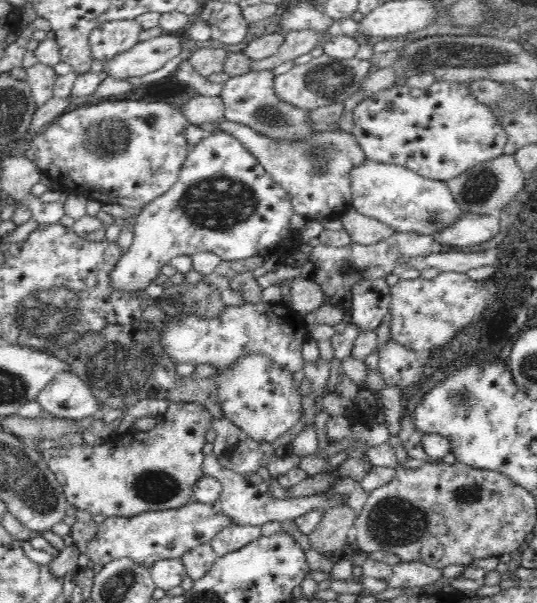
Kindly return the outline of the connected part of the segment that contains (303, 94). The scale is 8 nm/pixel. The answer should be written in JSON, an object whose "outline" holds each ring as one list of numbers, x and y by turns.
{"outline":[[322,55,319,58,312,58,306,64,295,65,289,71,276,76,273,88,277,97,284,103,311,111,334,102,343,102,347,97,353,96,359,90,359,86,365,82,373,61,359,60,359,58,341,60]]}

